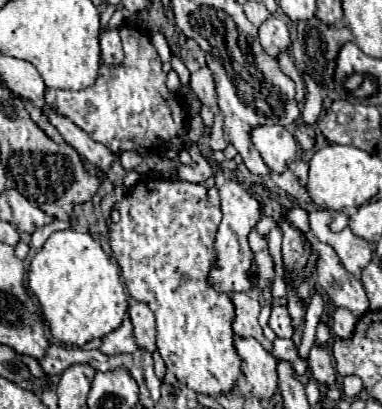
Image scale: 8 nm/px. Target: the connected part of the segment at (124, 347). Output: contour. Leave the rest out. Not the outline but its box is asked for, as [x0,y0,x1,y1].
[99,318,137,356]

